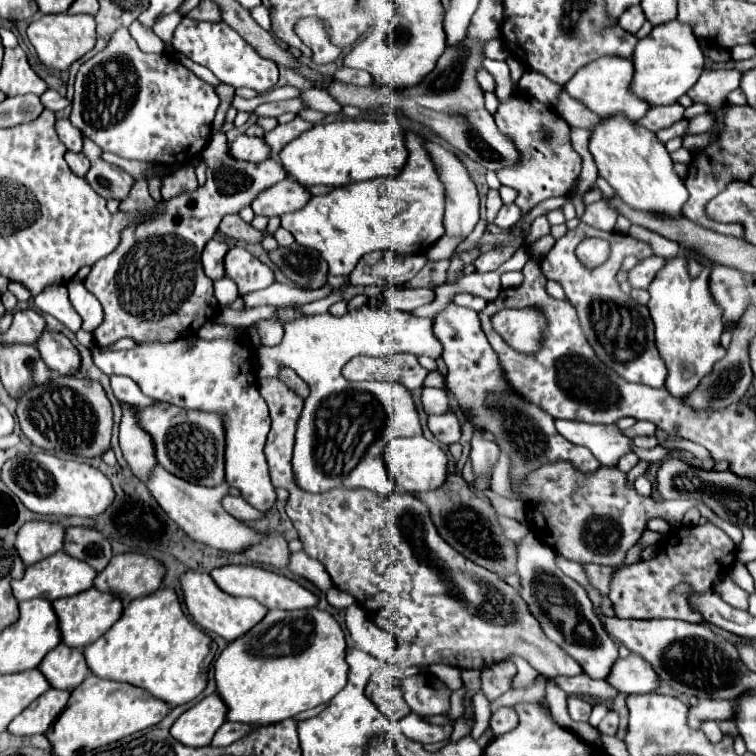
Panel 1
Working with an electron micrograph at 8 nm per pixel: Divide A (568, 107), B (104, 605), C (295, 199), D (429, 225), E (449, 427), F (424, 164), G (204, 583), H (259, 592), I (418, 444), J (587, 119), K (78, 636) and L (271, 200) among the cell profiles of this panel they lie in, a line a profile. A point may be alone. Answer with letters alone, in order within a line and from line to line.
A J
B K
C L
D F
E
G
H
I

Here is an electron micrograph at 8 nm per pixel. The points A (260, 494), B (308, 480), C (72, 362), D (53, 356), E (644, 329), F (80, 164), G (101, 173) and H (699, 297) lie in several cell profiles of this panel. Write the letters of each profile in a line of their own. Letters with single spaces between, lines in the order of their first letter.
A
B
C D
E
F
G
H

